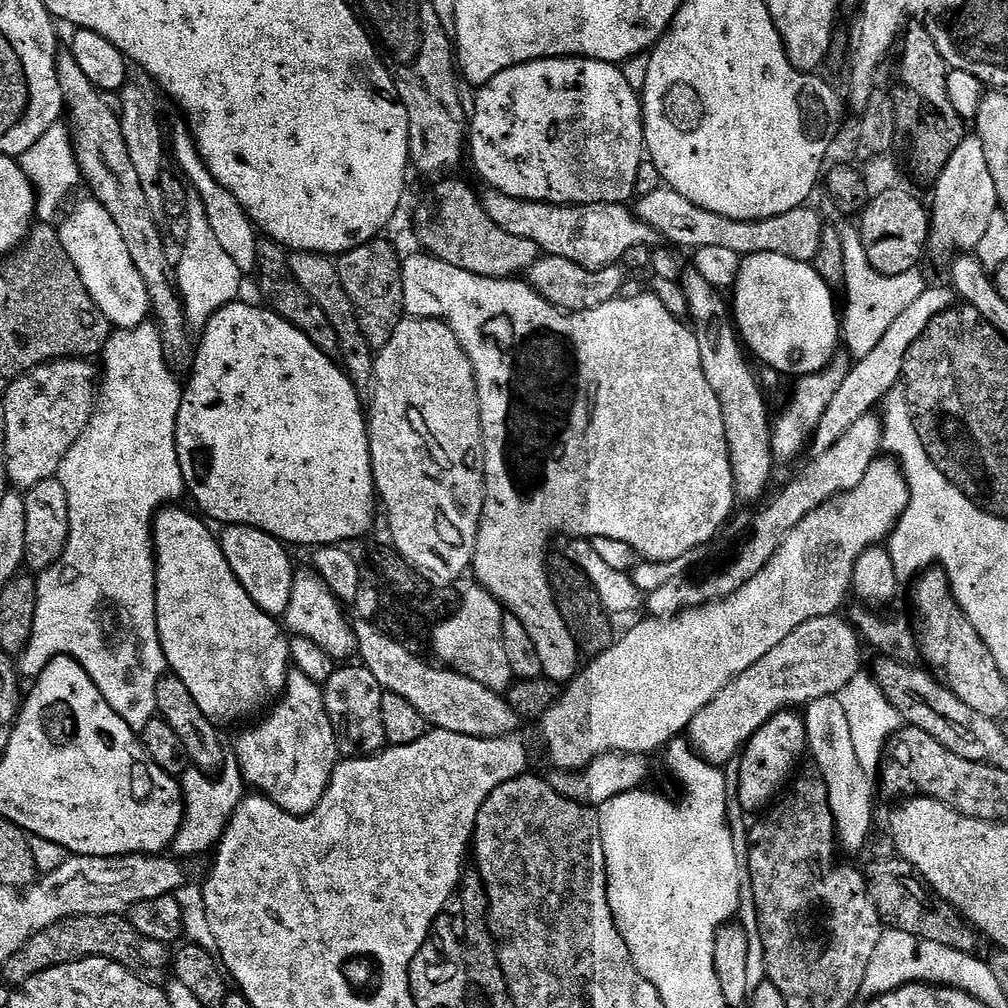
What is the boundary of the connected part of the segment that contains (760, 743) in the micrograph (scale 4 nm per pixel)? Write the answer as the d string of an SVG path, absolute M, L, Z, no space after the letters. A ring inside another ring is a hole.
M785 710L774 714L774 718L767 720L750 737L738 757L740 781L736 786L734 784L734 796L735 799L736 796L740 799L741 806L748 812L757 811L756 813L759 813L761 810L767 809L781 795L782 789L789 783L793 773L797 771L798 765L796 766L796 763L803 756L805 758L809 751L803 715L799 711L797 713L792 711ZM759 808L764 809L759 810Z

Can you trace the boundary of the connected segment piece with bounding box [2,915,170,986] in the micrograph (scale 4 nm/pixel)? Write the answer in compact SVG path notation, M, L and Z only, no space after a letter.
M123 915L70 917L30 937L24 947L10 957L3 966L2 973L9 985L19 986L25 984L34 974L59 964L85 960L88 956L101 956L125 966L135 965L137 960L148 968L160 968L164 963L164 967L169 963L170 948L169 945L154 942L138 934L138 930L134 930L134 926Z

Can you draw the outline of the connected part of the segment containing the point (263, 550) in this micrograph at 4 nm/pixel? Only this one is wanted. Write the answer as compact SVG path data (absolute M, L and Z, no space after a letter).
M229 524L219 533L220 549L226 556L226 562L230 564L230 570L242 582L246 594L250 594L252 601L270 615L280 618L285 615L290 606L294 581L292 581L292 560L288 557L289 549L281 541L276 540L270 534L266 534L257 528L242 526L241 524Z

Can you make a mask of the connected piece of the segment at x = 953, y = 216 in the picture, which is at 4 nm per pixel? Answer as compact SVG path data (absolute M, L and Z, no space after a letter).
M976 134L965 135L960 145L952 151L948 164L934 182L934 188L936 197L930 203L931 235L952 248L960 248L956 250L975 250L987 226L997 215L999 205L998 192L980 137Z

